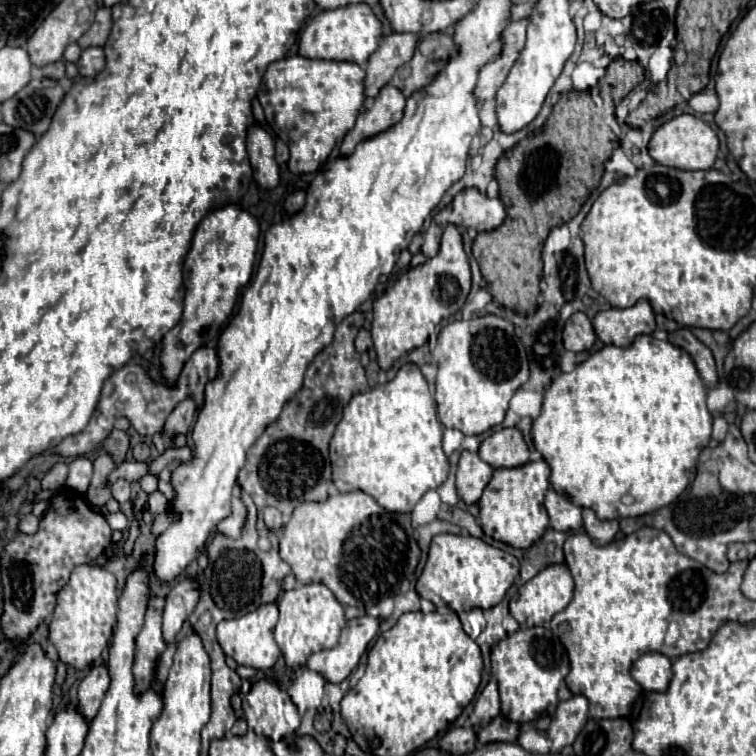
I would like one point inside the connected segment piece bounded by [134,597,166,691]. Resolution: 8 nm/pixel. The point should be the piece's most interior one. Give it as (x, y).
(150, 643)

